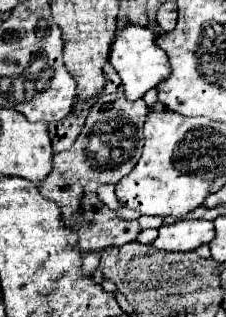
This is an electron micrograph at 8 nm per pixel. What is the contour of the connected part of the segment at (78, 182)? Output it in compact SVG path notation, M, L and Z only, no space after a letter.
M107 94L91 108L81 134L69 150L53 156L53 170L41 182L39 192L57 202L65 226L79 234L81 252L101 252L107 246L121 246L133 242L139 234L137 222L125 222L117 212L109 210L99 198L97 190L103 184L117 184L129 174L143 152L143 122L149 114L147 104L129 102L125 94Z

